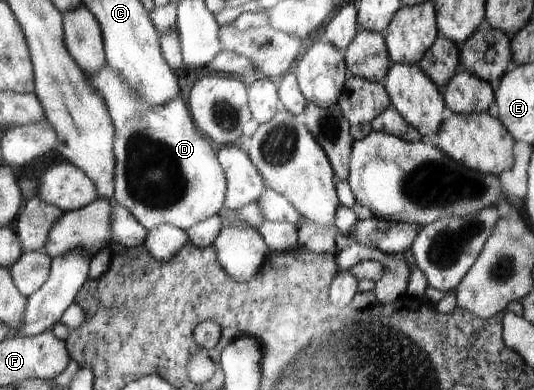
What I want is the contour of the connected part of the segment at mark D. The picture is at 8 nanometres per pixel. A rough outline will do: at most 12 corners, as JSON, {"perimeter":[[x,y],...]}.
{"perimeter":[[108,64],[114,202],[147,232],[225,212],[217,147],[181,96],[149,106]]}

